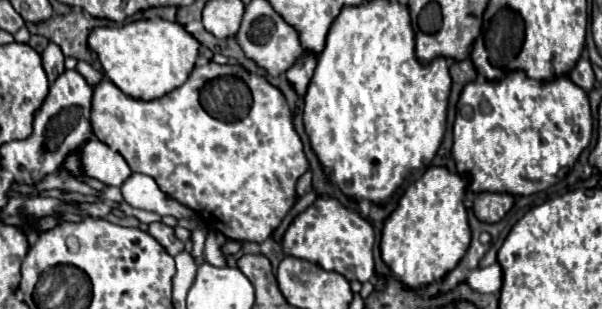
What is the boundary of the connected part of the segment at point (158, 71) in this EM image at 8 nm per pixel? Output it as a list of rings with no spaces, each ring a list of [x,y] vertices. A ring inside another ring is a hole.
[[[164,19],[132,21],[122,27],[96,27],[90,31],[88,47],[96,53],[104,75],[128,97],[152,101],[180,87],[198,57],[200,43],[178,23]]]

